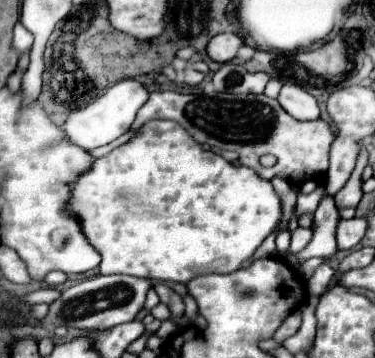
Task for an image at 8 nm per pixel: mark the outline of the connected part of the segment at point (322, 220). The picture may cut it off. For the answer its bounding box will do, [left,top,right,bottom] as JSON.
[289,195,339,263]

